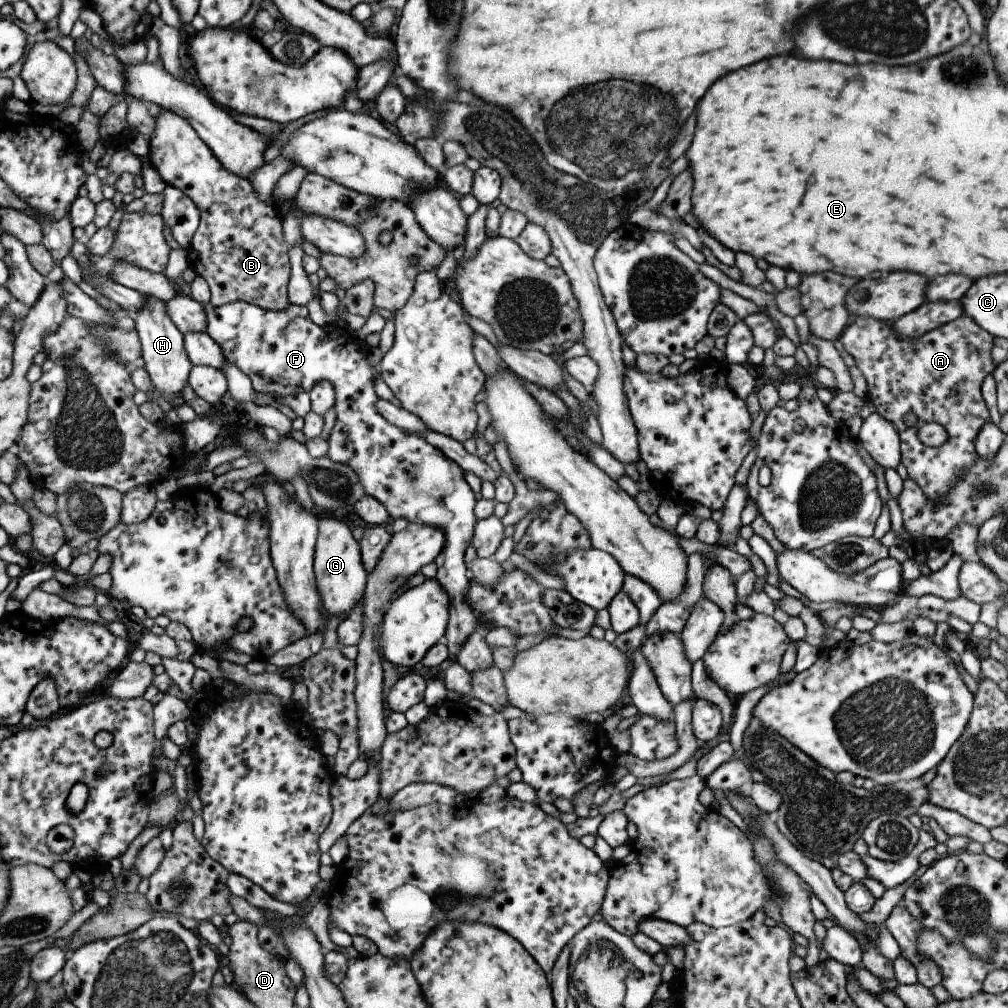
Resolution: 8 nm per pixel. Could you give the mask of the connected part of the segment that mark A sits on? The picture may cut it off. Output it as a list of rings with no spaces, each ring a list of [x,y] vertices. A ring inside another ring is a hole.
[[[966,315],[914,340],[898,340],[892,332],[892,324],[890,320],[882,322],[860,316],[843,331],[839,340],[846,352],[856,361],[855,366],[860,368],[860,372],[866,378],[866,400],[872,403],[880,417],[888,420],[896,428],[900,436],[900,460],[908,470],[908,478],[912,478],[930,500],[942,500],[952,490],[956,480],[968,472],[976,456],[979,456],[975,450],[974,440],[980,428],[990,419],[988,406],[982,398],[981,387],[984,378],[995,370],[990,356],[995,337],[982,330]],[[906,413],[913,413],[917,417],[916,423],[911,427],[907,427],[904,422]],[[928,422],[944,426],[948,434],[948,440],[939,450],[926,447],[918,440],[918,430]]]

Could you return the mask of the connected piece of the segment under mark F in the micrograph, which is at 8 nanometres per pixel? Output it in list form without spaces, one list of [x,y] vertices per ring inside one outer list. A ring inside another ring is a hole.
[[[211,301],[202,306],[206,312],[207,334],[220,346],[228,362],[240,368],[244,374],[248,374],[254,391],[286,397],[299,392],[309,393],[317,382],[328,380],[334,386],[336,399],[333,408],[337,416],[334,429],[327,440],[328,458],[332,462],[348,464],[358,474],[365,494],[376,498],[386,508],[390,520],[406,518],[409,523],[434,526],[444,532],[444,548],[440,550],[434,562],[437,566],[436,580],[450,598],[445,638],[449,656],[456,657],[470,638],[470,634],[478,631],[477,615],[469,602],[470,580],[465,562],[465,554],[471,547],[477,524],[474,506],[478,495],[472,492],[472,488],[466,482],[465,472],[425,438],[400,430],[380,416],[380,412],[376,410],[376,402],[380,398],[374,389],[374,379],[379,373],[379,368],[371,365],[368,360],[369,345],[361,345],[361,341],[352,336],[353,333],[348,327],[340,327],[333,323],[320,328],[312,322],[306,306],[290,305],[280,312],[264,310],[245,301],[237,301],[230,307],[223,308],[214,306]]]

